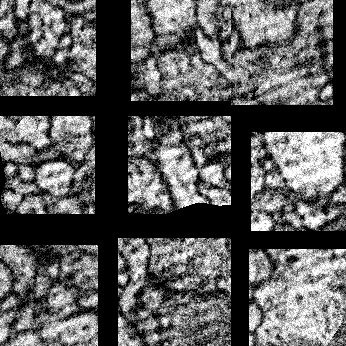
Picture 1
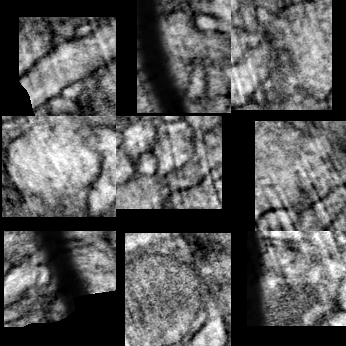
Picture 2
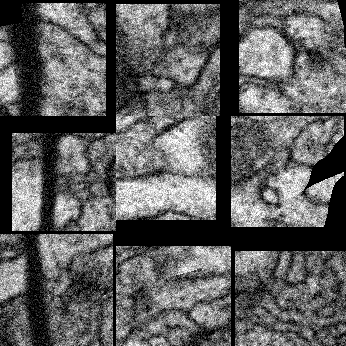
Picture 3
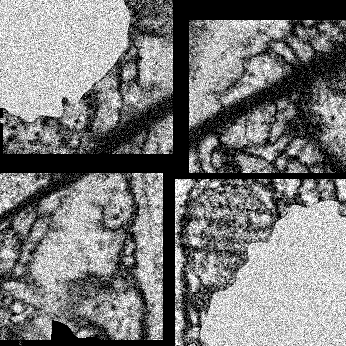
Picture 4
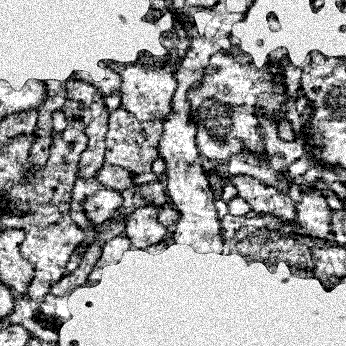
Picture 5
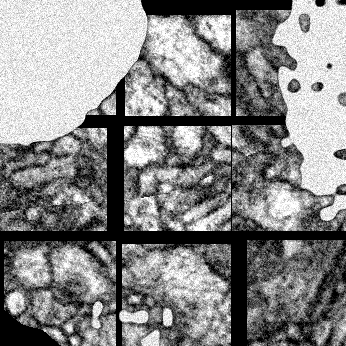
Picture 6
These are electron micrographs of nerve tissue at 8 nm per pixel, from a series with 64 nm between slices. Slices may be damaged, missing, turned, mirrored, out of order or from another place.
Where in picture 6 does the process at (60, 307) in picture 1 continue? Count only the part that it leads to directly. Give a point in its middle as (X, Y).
(145, 145)

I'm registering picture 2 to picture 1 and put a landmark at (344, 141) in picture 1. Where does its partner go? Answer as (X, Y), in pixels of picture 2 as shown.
(83, 182)

